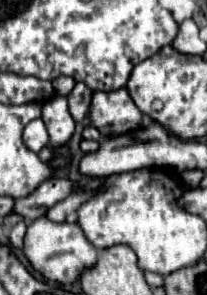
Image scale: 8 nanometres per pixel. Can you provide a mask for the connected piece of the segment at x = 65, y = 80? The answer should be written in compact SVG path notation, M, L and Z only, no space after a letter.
M60 76L60 78L56 78L56 80L52 82L52 86L54 86L56 94L68 96L68 94L72 92L72 88L74 88L74 80L72 80L70 76Z

